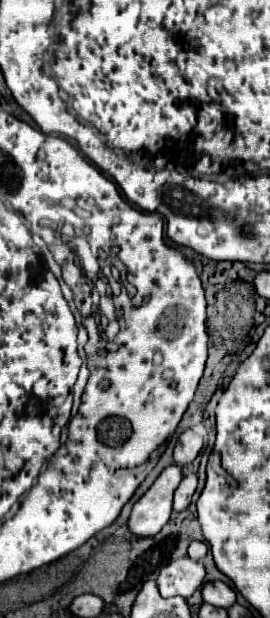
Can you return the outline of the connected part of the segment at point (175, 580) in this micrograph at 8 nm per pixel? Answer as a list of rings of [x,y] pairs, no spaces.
[[[180,558],[170,562],[160,570],[158,590],[162,596],[184,596],[190,598],[194,590],[204,584],[206,568],[202,562],[192,562],[192,558]]]

